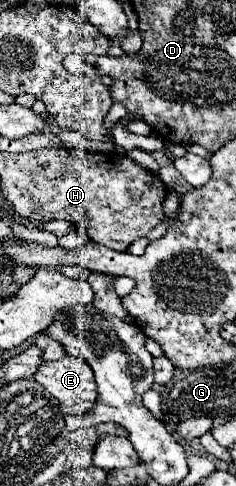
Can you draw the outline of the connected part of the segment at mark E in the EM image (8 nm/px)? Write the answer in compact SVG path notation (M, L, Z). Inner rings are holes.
M64 356L56 362L42 362L34 380L40 382L60 402L62 414L86 414L96 402L96 382L92 368L84 360Z

